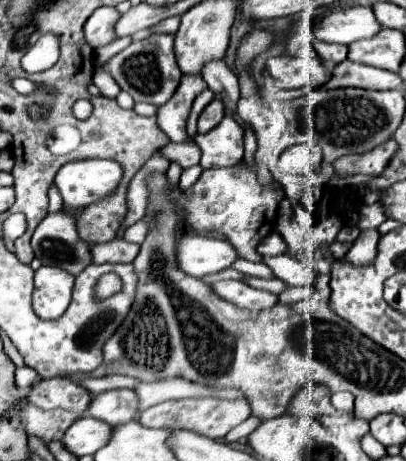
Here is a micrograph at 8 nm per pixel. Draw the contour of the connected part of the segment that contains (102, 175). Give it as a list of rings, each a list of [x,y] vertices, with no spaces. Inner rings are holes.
[[[85,159],[63,165],[55,177],[55,185],[63,195],[65,207],[77,211],[113,195],[121,179],[123,169],[117,161]]]

